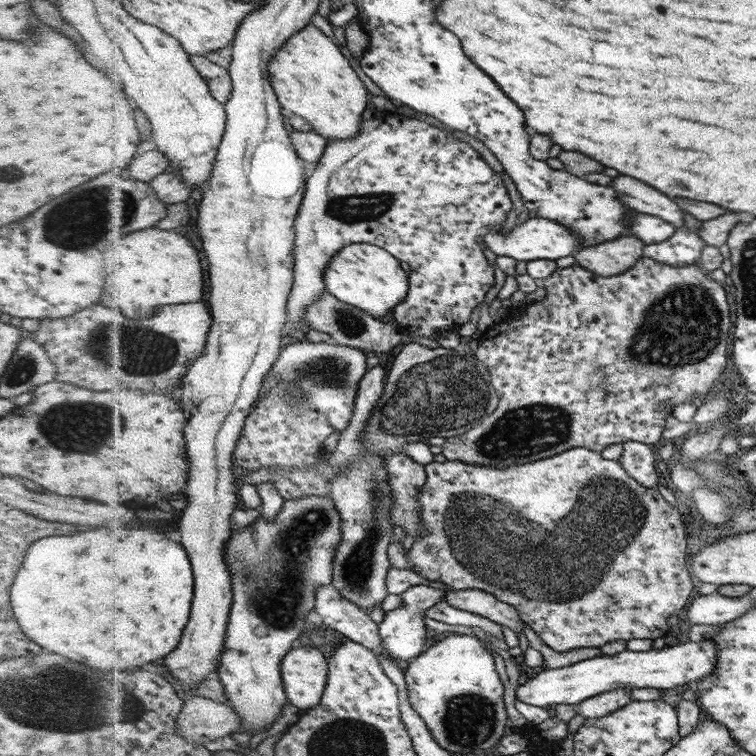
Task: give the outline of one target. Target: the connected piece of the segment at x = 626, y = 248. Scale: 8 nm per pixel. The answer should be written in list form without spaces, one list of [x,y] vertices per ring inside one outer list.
[[[624,235],[591,247],[580,248],[573,256],[576,264],[598,276],[616,276],[626,272],[644,256],[644,241]]]

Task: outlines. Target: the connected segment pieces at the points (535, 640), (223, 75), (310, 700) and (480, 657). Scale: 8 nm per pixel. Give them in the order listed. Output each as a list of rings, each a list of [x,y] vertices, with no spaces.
[[[527,625],[524,626],[523,633],[528,636],[529,646],[532,646],[534,649],[541,652],[545,662],[545,668],[555,669],[570,667],[577,662],[602,655],[600,647],[576,648],[574,650],[569,650],[568,652],[556,652],[555,650],[548,648],[538,635],[531,633],[530,628]]]
[[[191,54],[191,59],[196,68],[201,70],[206,80],[209,81],[213,95],[223,103],[227,103],[235,91],[230,68],[219,66],[216,62],[212,62],[210,58],[200,56],[199,54]]]
[[[296,648],[283,662],[289,702],[301,710],[320,706],[330,676],[329,658],[318,648]]]
[[[460,633],[447,634],[429,643],[422,653],[409,665],[404,665],[405,681],[407,682],[408,698],[412,708],[424,720],[434,740],[444,750],[452,754],[486,755],[492,746],[498,744],[506,728],[506,710],[504,710],[504,686],[498,678],[494,658],[484,648],[478,637],[461,635]]]

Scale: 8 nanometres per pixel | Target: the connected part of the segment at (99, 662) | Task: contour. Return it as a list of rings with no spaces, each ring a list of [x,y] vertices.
[[[96,528],[96,530],[80,532],[74,536],[50,536],[46,540],[35,540],[28,547],[13,585],[10,587],[9,599],[15,619],[24,634],[43,647],[44,651],[62,654],[74,662],[88,664],[102,672],[123,672],[145,668],[146,665],[163,660],[177,650],[193,615],[195,590],[193,560],[177,536],[163,531],[152,532],[152,530],[136,530],[136,528]]]

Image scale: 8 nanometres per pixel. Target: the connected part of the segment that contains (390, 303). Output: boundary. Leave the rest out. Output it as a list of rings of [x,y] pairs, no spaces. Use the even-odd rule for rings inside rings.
[[[366,243],[351,244],[339,252],[328,267],[326,280],[328,291],[334,296],[370,313],[370,316],[377,316],[379,319],[390,319],[393,308],[406,298],[410,288],[409,275],[400,267],[400,261],[397,257],[378,245]]]

